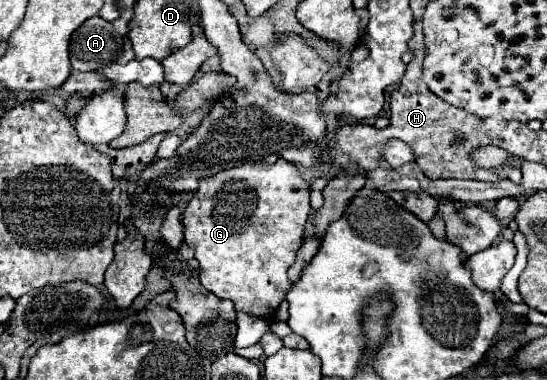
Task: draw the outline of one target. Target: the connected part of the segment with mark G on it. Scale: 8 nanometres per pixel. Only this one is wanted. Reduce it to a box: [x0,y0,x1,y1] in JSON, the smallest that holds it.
[183,157,311,317]

